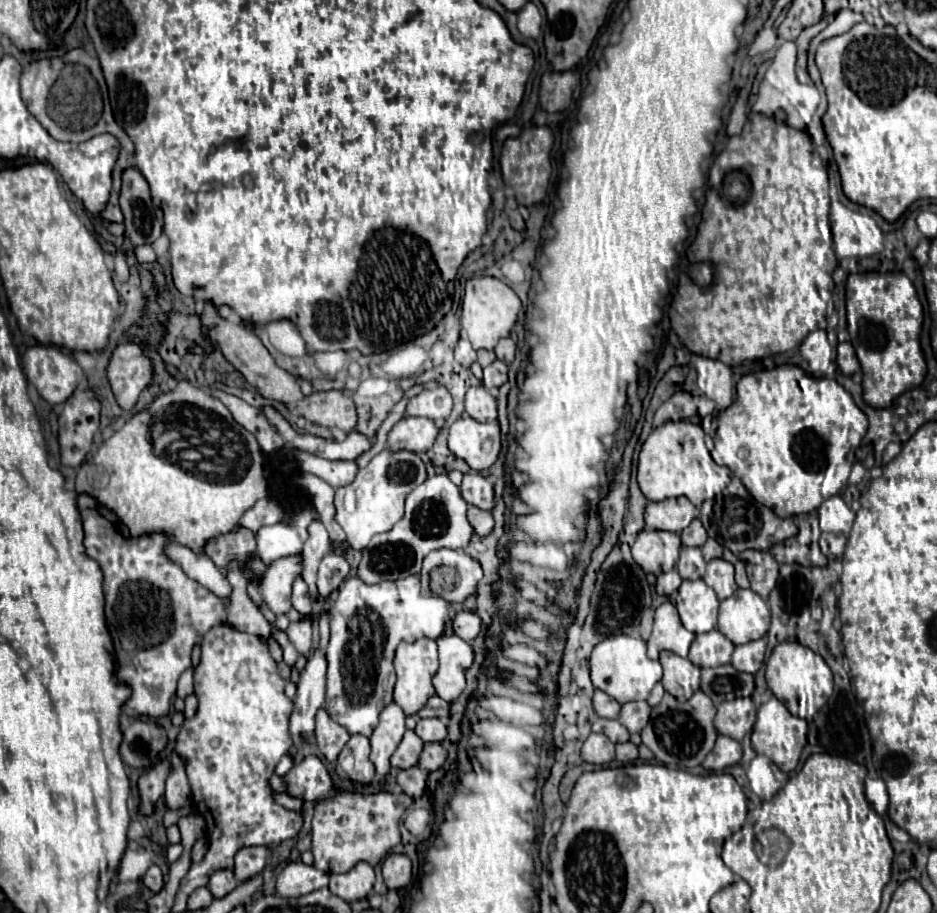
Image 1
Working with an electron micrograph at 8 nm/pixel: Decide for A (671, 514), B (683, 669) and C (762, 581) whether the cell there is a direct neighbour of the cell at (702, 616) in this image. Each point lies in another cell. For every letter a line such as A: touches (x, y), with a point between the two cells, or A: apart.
A: apart
B: apart
C: apart

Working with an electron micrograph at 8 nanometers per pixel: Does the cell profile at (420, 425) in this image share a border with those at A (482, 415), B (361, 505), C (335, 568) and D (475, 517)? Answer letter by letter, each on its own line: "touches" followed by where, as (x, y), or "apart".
A: apart
B: touches (403, 449)
C: apart
D: apart

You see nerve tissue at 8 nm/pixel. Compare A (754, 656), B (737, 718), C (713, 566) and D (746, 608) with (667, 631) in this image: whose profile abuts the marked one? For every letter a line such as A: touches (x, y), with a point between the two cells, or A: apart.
A: apart
B: apart
C: apart
D: apart

